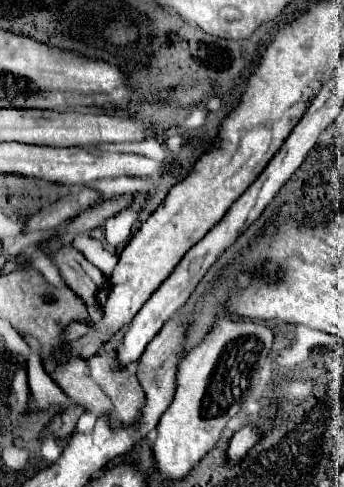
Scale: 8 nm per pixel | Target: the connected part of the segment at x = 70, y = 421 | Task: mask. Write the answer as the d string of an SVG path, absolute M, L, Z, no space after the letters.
M72 405L72 407L68 407L64 413L62 413L62 427L56 431L56 433L52 433L54 437L66 437L68 433L72 433L72 429L76 427L76 421L78 421L78 417L84 413L84 409L82 407L78 407L78 405Z

